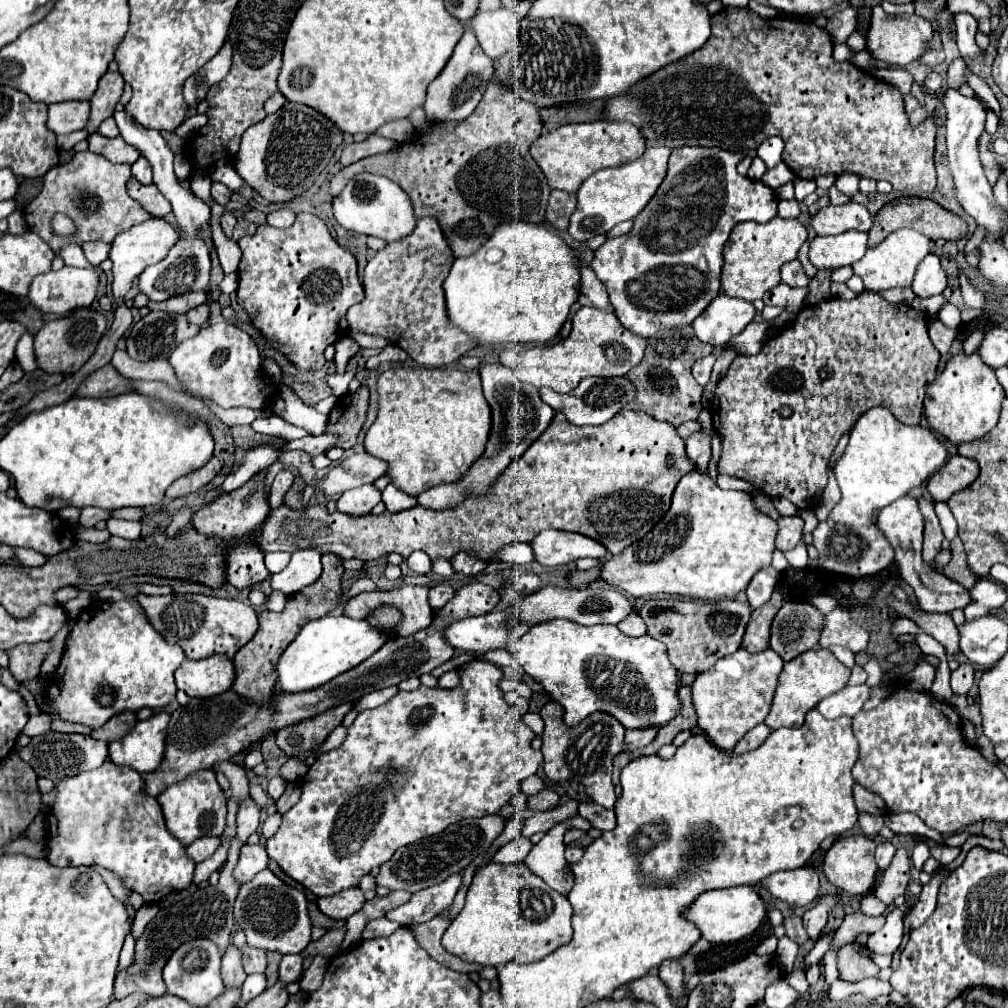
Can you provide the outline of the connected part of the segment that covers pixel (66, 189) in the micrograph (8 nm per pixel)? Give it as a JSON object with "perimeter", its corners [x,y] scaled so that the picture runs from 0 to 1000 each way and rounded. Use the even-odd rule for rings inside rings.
{"perimeter":[[[88,149],[76,151],[70,157],[70,161],[61,163],[43,175],[43,188],[23,208],[27,224],[37,234],[41,234],[51,244],[53,250],[59,250],[61,246],[64,246],[68,242],[80,244],[88,238],[100,238],[100,240],[108,242],[112,238],[114,230],[120,230],[124,226],[130,226],[130,224],[140,222],[150,216],[148,210],[134,196],[128,194],[126,181],[130,177],[132,177],[132,173],[130,173],[128,163],[112,163],[112,161],[104,159],[100,153],[92,153]],[[57,210],[63,210],[74,218],[76,230],[72,234],[61,236],[51,230],[49,220],[51,220],[53,212],[57,212]]]}

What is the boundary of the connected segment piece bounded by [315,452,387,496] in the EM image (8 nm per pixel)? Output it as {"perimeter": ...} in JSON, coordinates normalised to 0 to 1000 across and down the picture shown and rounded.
{"perimeter":[[[358,448],[338,456],[334,462],[332,460],[326,462],[322,470],[313,478],[313,484],[324,492],[340,490],[342,486],[348,486],[352,482],[368,480],[382,468],[384,468],[384,462],[380,460],[380,456],[370,454],[364,448]]]}

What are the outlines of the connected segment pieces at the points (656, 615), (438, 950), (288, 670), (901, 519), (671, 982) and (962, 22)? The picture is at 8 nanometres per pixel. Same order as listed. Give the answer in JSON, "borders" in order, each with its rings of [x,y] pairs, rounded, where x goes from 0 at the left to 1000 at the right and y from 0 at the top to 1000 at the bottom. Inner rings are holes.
{"borders":[[[[648,593],[642,595],[634,611],[642,619],[642,629],[656,635],[664,645],[664,655],[674,667],[699,667],[713,653],[733,645],[737,627],[745,615],[745,599],[733,595],[670,595],[670,593]]],[[[430,911],[426,915],[420,915],[420,917],[412,917],[408,923],[412,927],[412,933],[414,937],[428,948],[432,950],[434,954],[445,958],[447,962],[453,962],[453,964],[475,964],[475,956],[467,956],[467,954],[459,954],[457,950],[445,946],[439,937],[438,937],[438,929],[439,925],[443,923],[445,919],[445,913],[441,911]]],[[[320,611],[305,617],[295,633],[285,641],[275,657],[277,669],[277,685],[281,688],[297,688],[307,687],[322,677],[334,673],[336,669],[348,665],[350,661],[364,655],[370,647],[374,647],[384,637],[384,631],[378,625],[368,623],[362,615],[352,615],[344,611]]],[[[896,492],[892,496],[888,496],[886,500],[878,502],[872,508],[870,514],[872,526],[876,528],[876,532],[882,536],[882,540],[888,546],[888,560],[892,563],[892,569],[896,571],[896,575],[900,575],[904,579],[904,583],[908,585],[908,591],[912,595],[912,601],[918,607],[945,607],[945,605],[955,605],[959,599],[963,599],[963,591],[961,585],[955,583],[953,579],[941,575],[938,569],[930,567],[930,563],[922,562],[916,558],[914,554],[914,540],[916,540],[916,512],[910,504],[908,494],[904,492]]],[[[666,952],[664,956],[658,956],[656,962],[654,962],[654,970],[662,976],[668,994],[676,998],[676,988],[678,988],[678,962],[676,962],[674,952]]],[[[959,12],[947,14],[947,30],[949,30],[949,46],[955,58],[973,58],[973,50],[967,44],[969,20]]]]}

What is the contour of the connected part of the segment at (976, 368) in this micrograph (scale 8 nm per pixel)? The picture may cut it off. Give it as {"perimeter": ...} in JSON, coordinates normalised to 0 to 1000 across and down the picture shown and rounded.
{"perimeter":[[[951,349],[943,355],[939,365],[934,371],[930,371],[928,379],[920,385],[918,415],[924,427],[928,427],[939,438],[951,442],[955,438],[971,437],[989,421],[995,395],[997,387],[989,379],[985,365],[973,359],[969,349],[965,349],[963,353]]]}

